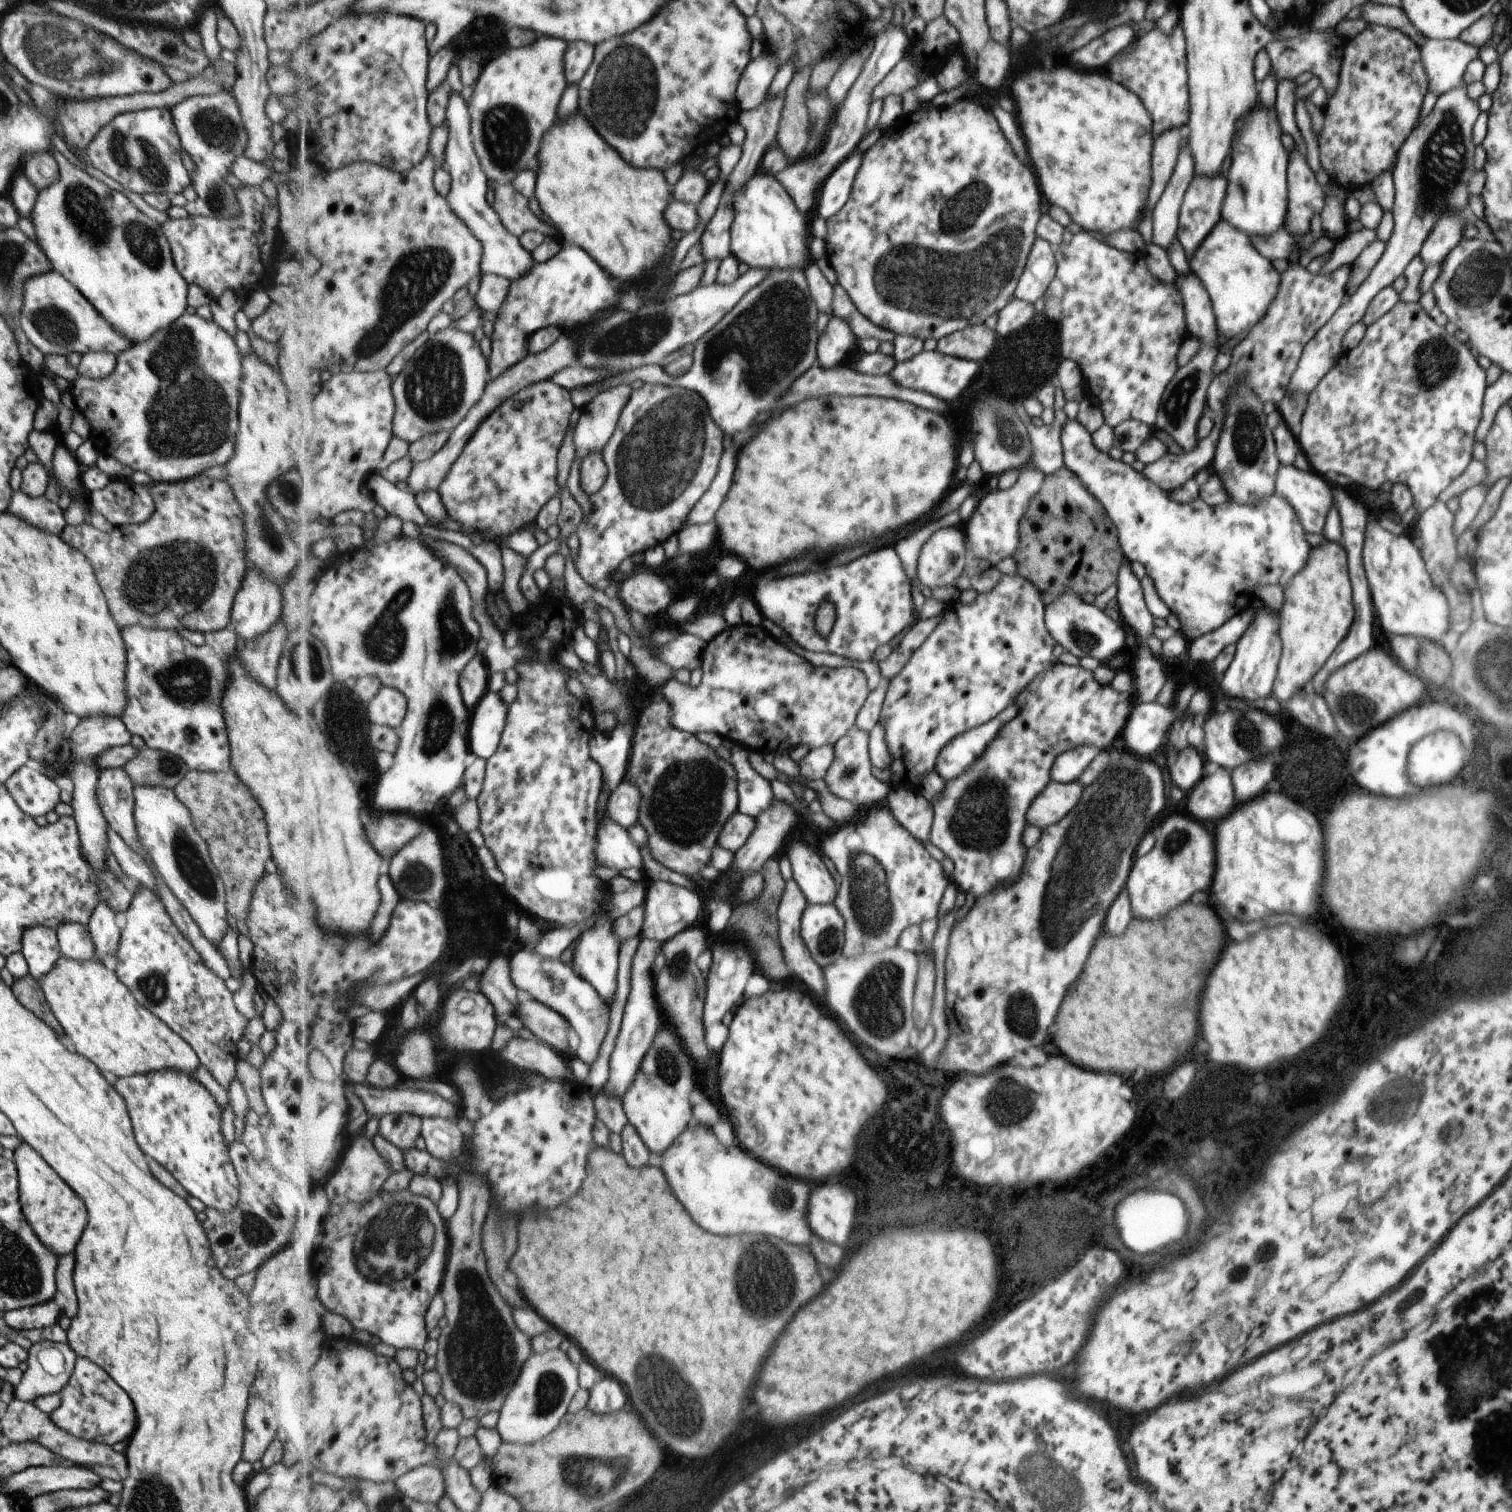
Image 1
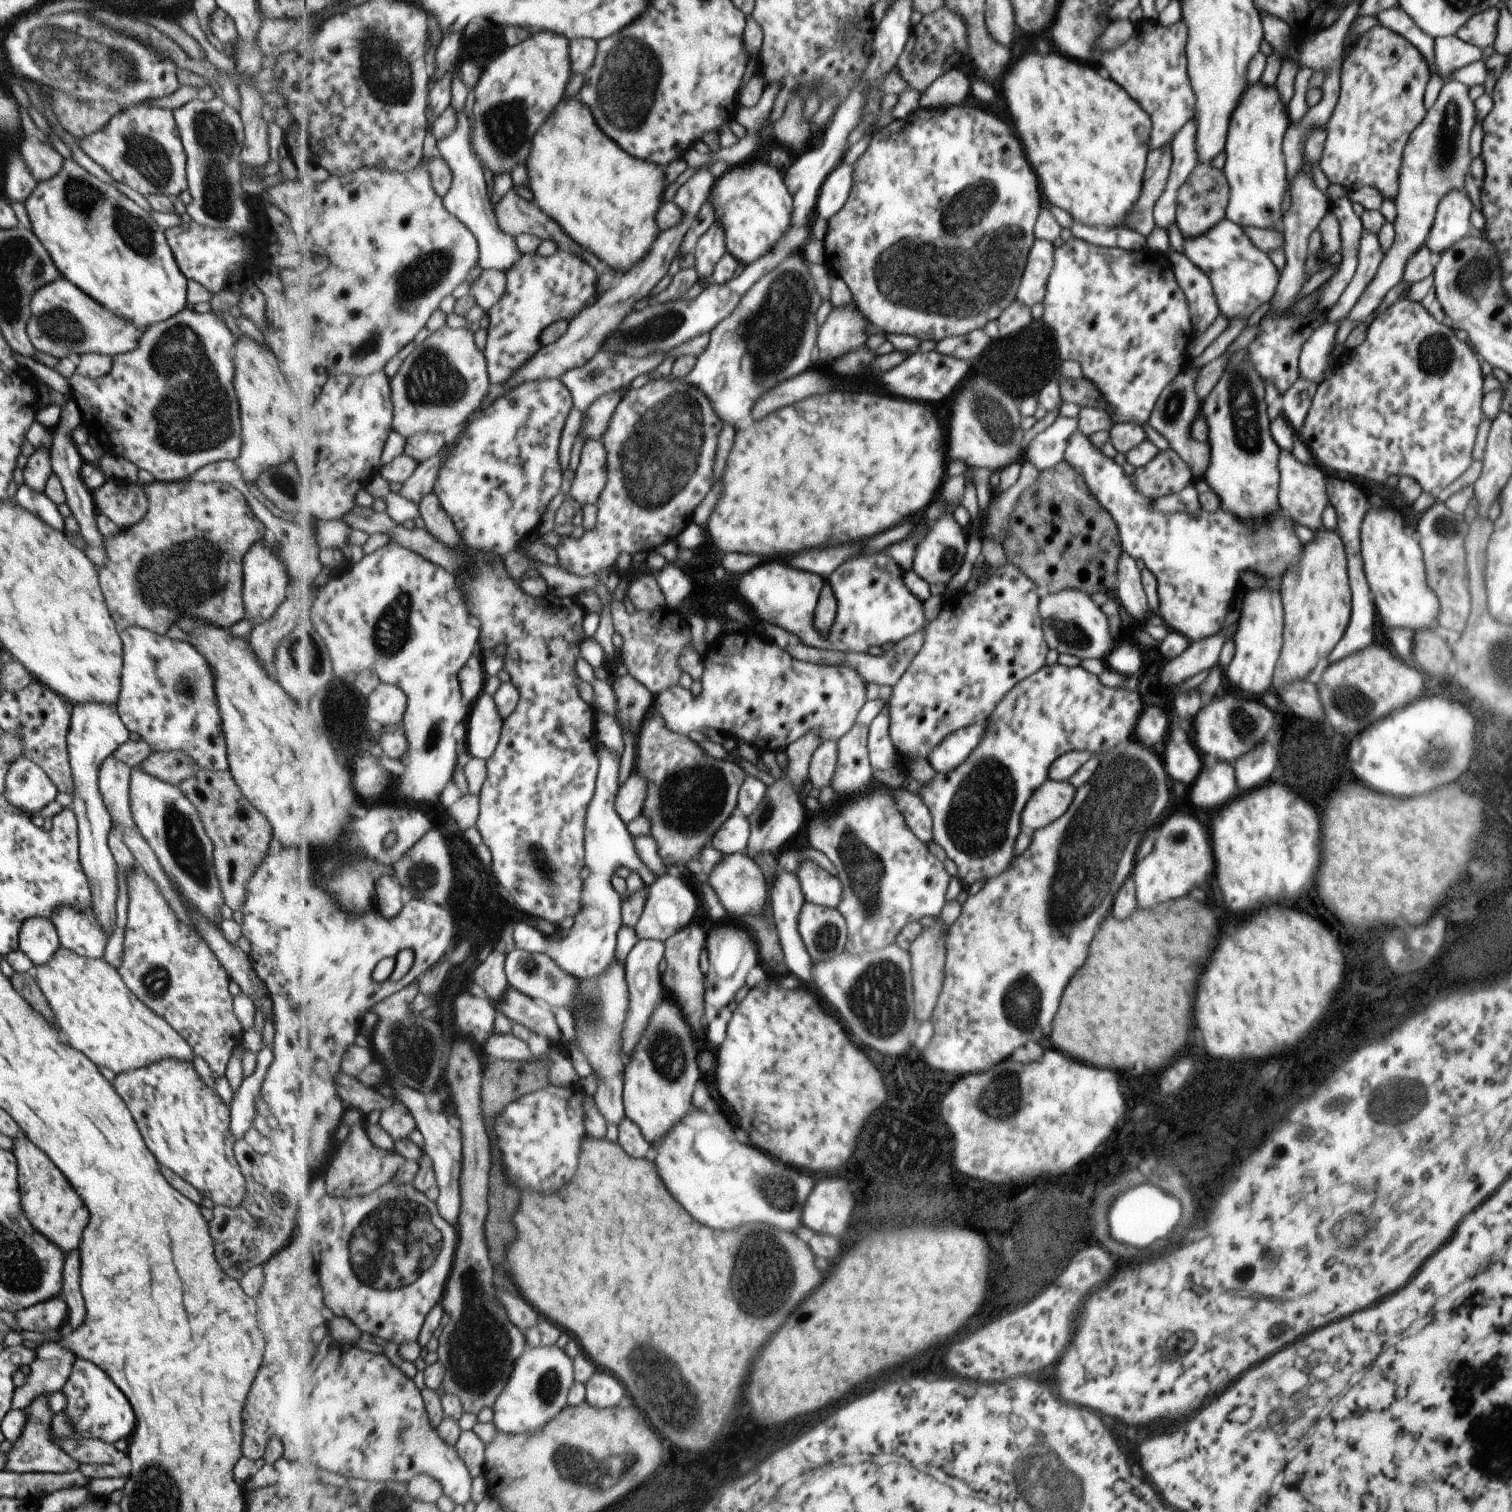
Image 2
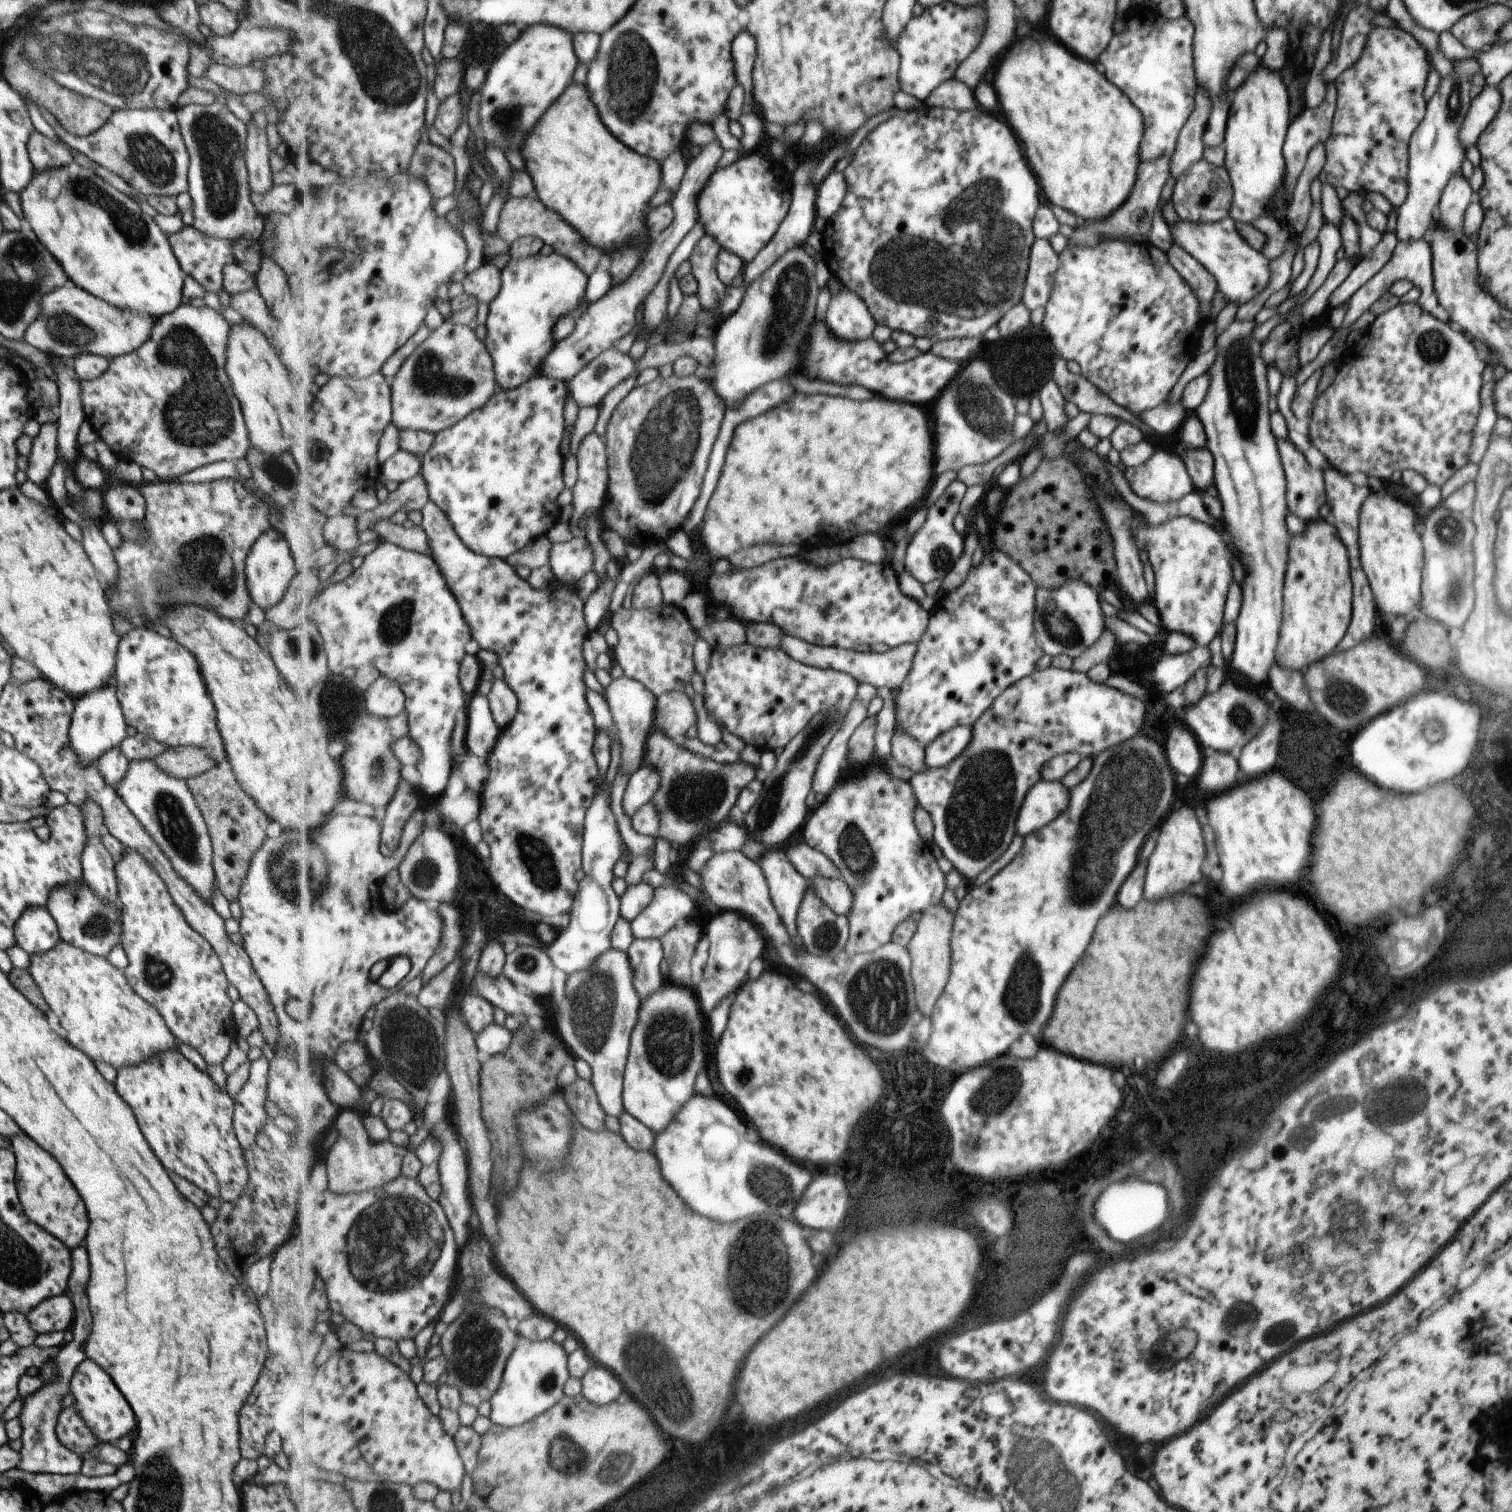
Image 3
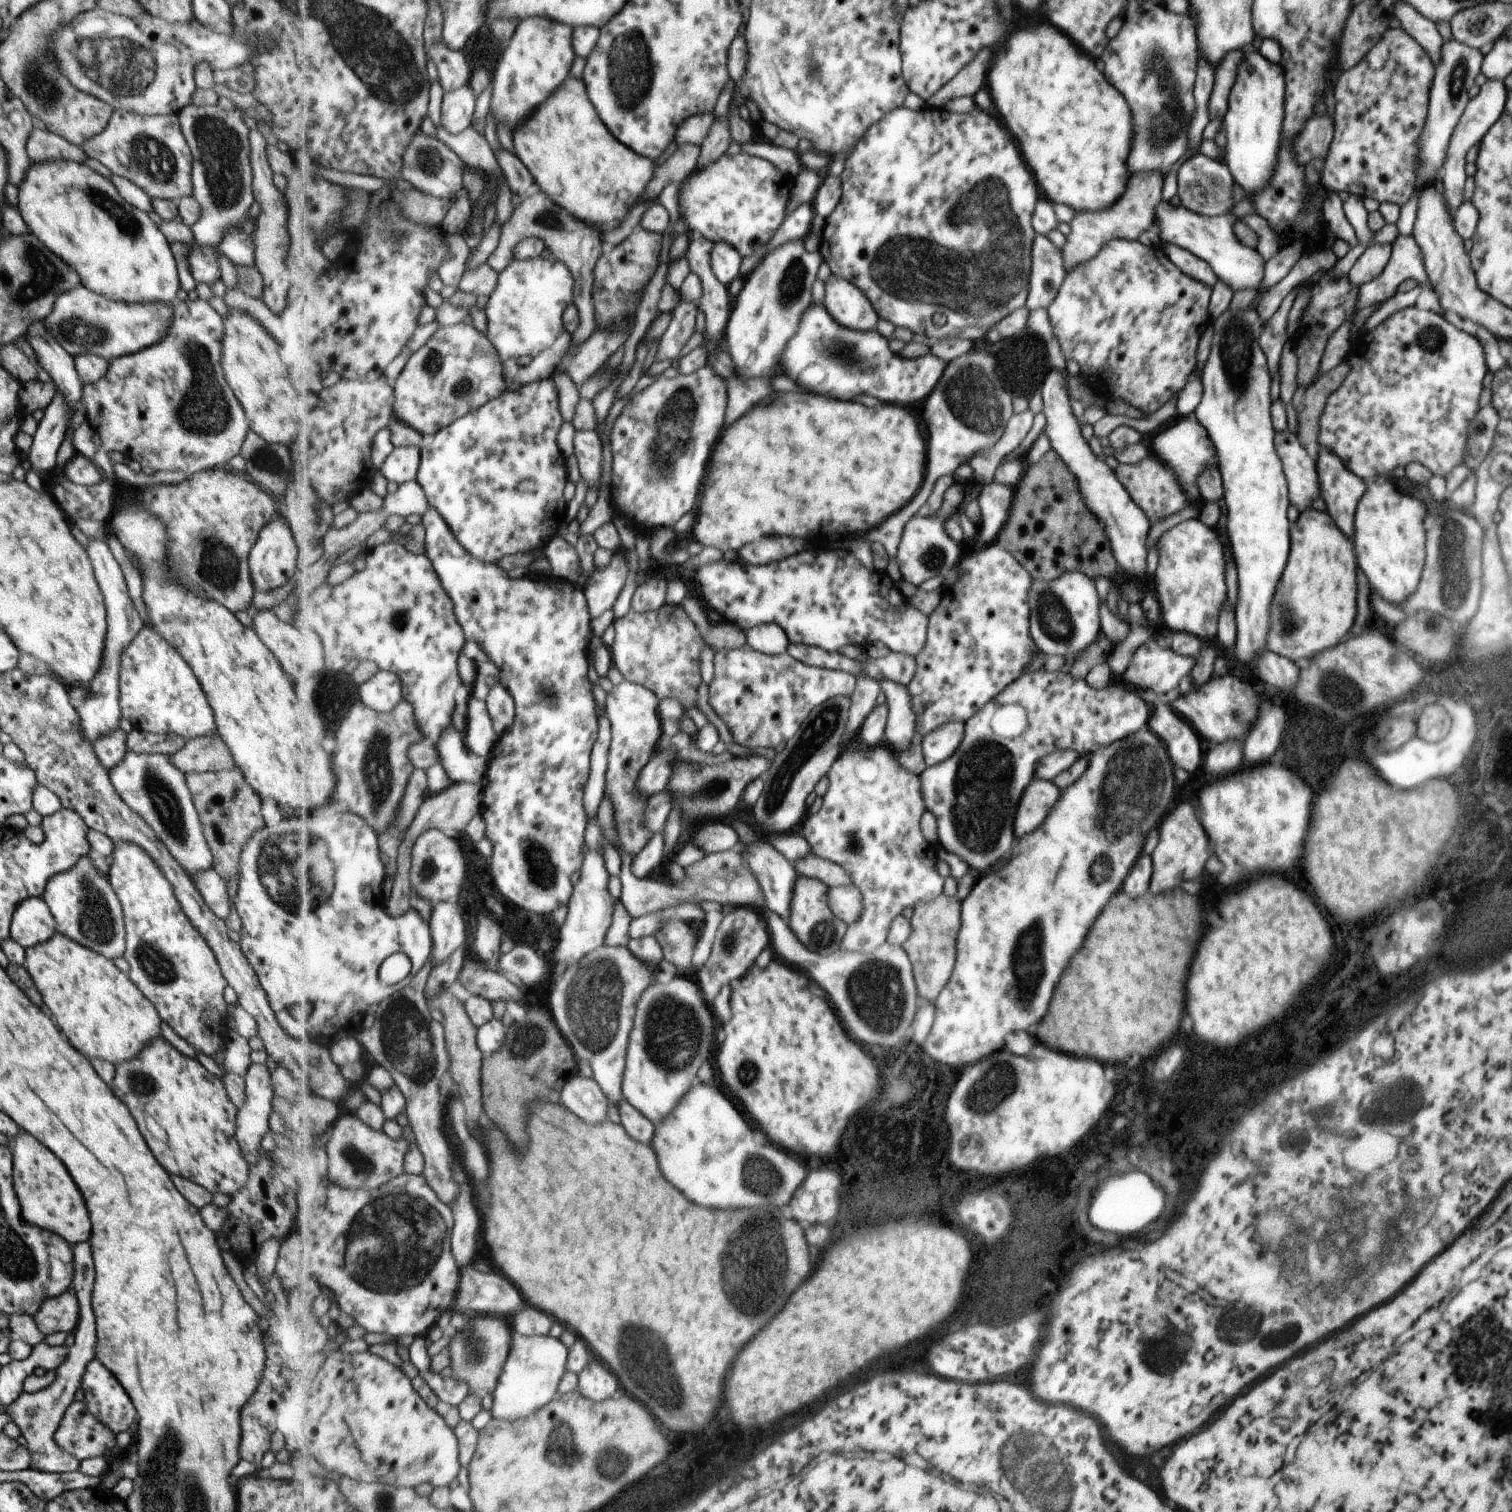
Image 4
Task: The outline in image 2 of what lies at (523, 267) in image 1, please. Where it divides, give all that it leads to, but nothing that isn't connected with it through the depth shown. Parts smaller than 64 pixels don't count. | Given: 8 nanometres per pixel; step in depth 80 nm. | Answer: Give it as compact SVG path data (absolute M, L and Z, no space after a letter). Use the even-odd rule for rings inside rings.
M462 111L458 112L457 130L447 138L437 139L437 148L441 158L449 163L454 174L453 186L451 190L443 198L443 206L445 210L453 213L467 228L474 232L478 237L480 246L480 262L479 266L483 269L497 269L507 272L523 254L518 249L516 237L507 234L499 226L498 217L495 209L492 207L490 194L487 194L487 178L483 176L483 168L479 164L479 156L473 154L471 150L471 124L467 114Z

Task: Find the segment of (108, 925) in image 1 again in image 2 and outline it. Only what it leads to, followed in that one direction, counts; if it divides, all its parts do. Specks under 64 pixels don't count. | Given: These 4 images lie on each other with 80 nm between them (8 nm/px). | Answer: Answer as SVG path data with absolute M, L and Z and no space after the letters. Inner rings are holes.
M79 703L72 706L66 734L66 751L72 774L72 806L77 834L78 859L91 893L92 910L98 923L110 935L114 928L114 902L117 896L118 867L106 843L112 822L98 791L97 769L101 761L129 738L129 731L119 718L116 706L111 703Z

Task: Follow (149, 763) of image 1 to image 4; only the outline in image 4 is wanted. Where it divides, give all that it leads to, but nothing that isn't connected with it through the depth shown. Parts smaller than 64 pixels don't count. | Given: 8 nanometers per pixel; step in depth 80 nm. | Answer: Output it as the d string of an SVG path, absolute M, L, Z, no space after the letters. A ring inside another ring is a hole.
M218 733L189 739L169 756L175 768L183 774L228 771L235 768L229 749Z

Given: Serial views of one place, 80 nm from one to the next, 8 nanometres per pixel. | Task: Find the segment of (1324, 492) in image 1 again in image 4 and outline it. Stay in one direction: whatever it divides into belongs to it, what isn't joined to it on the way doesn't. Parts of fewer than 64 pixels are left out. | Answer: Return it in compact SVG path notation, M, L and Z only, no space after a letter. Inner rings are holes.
M1287 429L1274 435L1274 447L1281 458L1291 504L1301 511L1311 507L1310 502L1319 497L1316 468L1311 458L1299 444L1296 435Z

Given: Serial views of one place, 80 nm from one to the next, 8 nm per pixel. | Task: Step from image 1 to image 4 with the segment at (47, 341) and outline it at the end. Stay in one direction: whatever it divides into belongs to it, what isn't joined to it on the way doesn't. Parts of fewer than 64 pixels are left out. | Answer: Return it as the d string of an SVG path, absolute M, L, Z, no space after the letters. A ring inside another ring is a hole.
M81 286L60 294L55 299L53 310L42 321L46 331L51 333L58 345L72 357L91 353L109 362L158 343L167 334L172 321L173 309L174 303L126 303L101 296L99 293Z

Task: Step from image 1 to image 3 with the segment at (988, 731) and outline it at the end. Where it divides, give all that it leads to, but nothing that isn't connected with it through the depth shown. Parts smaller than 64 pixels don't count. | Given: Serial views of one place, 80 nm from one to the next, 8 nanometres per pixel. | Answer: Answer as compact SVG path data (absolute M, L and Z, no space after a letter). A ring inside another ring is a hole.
M959 725L935 739L926 748L926 765L928 768L945 767L962 754L970 735L969 725Z

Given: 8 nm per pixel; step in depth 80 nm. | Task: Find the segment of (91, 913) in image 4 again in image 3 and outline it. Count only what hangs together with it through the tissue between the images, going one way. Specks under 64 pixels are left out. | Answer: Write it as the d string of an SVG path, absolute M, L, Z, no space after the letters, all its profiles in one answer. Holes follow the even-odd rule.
M83 876L78 883L67 883L62 887L55 887L47 895L44 904L55 923L58 937L89 954L105 957L113 946L120 944L122 926L120 914L117 912L117 902L98 897L85 882Z

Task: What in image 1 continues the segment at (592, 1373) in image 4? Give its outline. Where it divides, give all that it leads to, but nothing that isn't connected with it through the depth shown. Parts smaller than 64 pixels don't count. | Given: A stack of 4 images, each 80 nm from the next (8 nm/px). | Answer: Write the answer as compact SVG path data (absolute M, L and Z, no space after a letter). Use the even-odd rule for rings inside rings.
M615 1378L598 1380L589 1392L588 1407L597 1414L611 1414L627 1406L627 1392Z

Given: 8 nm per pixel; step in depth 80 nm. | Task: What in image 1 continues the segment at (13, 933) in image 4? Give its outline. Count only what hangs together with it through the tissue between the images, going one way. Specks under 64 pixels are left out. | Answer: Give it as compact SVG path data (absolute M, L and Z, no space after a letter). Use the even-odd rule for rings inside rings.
M39 925L25 928L21 935L20 951L27 963L28 973L38 980L60 956L56 931Z

